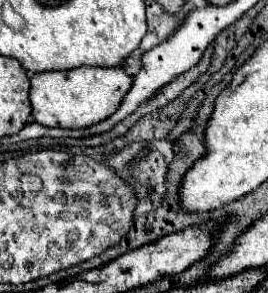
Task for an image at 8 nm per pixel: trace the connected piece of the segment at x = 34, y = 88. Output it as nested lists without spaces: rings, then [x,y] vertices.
[[[77,67],[69,71],[35,73],[29,89],[31,115],[45,127],[83,129],[109,117],[119,107],[119,101],[125,97],[129,87],[131,77],[121,67]]]

